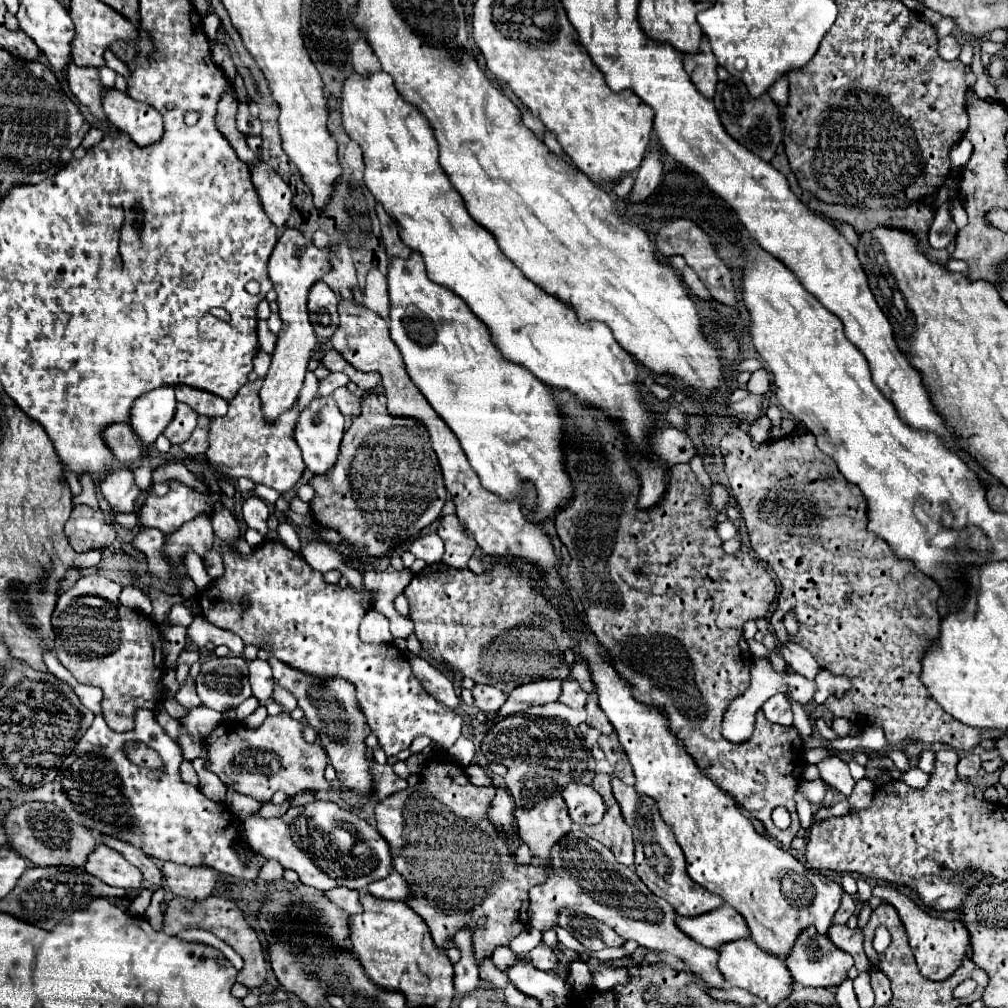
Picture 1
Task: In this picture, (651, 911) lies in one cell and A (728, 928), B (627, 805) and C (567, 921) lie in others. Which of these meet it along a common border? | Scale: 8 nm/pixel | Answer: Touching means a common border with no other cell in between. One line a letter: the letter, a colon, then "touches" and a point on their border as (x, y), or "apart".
A: touches (691, 936)
B: touches (653, 892)
C: touches (590, 917)

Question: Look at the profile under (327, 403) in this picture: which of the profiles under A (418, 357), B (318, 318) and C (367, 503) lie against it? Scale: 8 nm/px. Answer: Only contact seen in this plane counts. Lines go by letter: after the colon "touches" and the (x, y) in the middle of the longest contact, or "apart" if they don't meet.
A: apart
B: apart
C: touches (335, 459)

